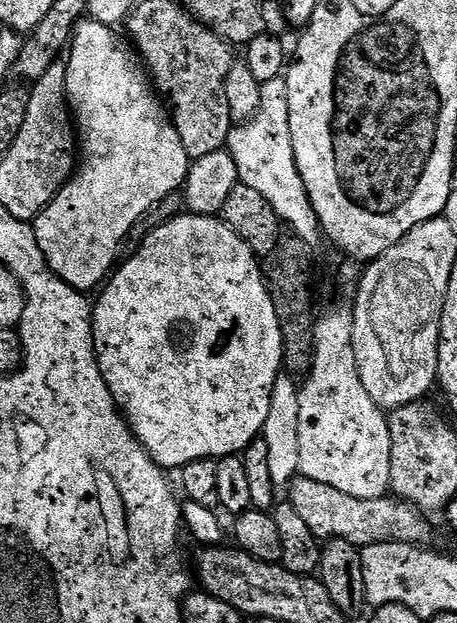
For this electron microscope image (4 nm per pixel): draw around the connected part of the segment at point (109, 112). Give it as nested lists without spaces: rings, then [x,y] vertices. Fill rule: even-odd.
[[[84,18],[74,27],[74,38],[65,61],[64,96],[80,137],[80,163],[54,201],[32,221],[38,245],[50,263],[50,269],[68,286],[83,294],[90,294],[94,287],[97,289],[111,275],[122,239],[135,231],[139,218],[145,212],[185,185],[192,163],[137,51],[114,32],[117,31],[113,27],[89,18]]]

